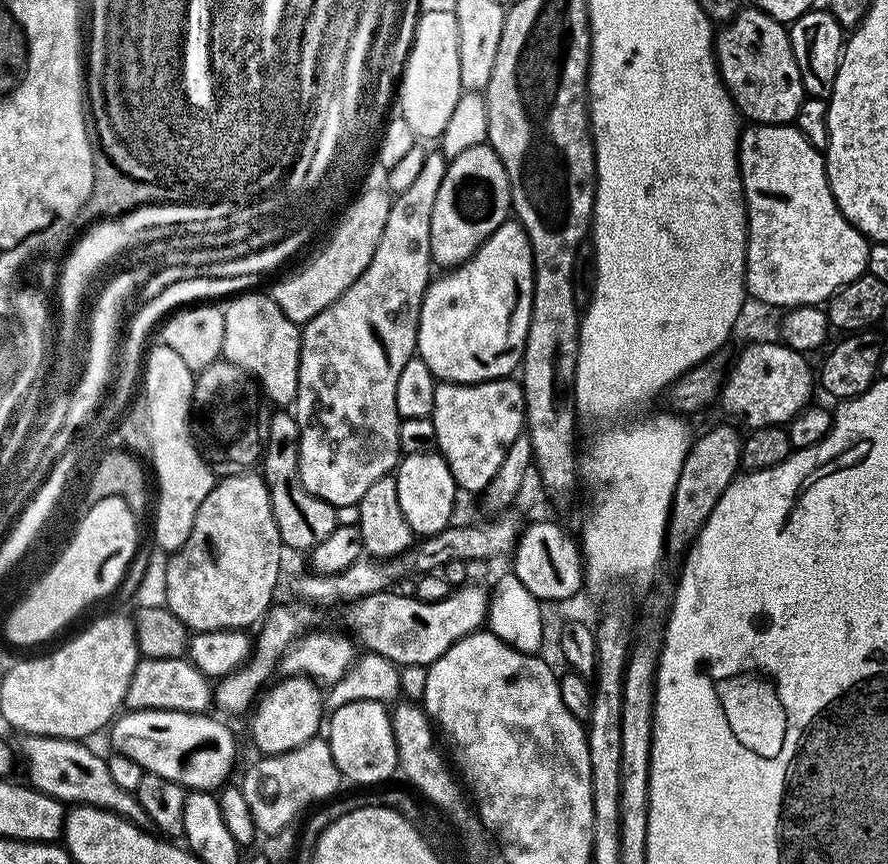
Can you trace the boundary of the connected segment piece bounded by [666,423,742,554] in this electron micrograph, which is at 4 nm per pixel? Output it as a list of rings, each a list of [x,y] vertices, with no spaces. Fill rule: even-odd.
[[[731,423],[720,424],[717,428],[709,430],[705,436],[700,436],[691,441],[688,453],[684,459],[684,465],[680,468],[680,477],[676,483],[676,489],[672,495],[672,510],[668,518],[668,534],[666,537],[666,548],[669,553],[680,552],[684,554],[689,551],[690,545],[704,528],[704,523],[710,518],[714,506],[718,506],[718,498],[730,486],[730,482],[736,479],[741,471],[740,466],[740,445],[742,443],[741,433],[736,433],[731,428]]]

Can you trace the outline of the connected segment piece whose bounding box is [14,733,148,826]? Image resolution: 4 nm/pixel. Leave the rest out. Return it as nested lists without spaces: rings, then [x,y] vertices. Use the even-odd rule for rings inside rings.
[[[19,733],[14,740],[14,750],[22,760],[29,787],[37,792],[53,796],[64,804],[88,804],[95,808],[118,813],[132,824],[145,825],[147,816],[135,795],[122,790],[110,775],[107,759],[98,756],[87,743],[81,740],[58,739],[53,736]]]

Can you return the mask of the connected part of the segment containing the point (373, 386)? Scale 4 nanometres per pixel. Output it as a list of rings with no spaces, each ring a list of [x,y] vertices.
[[[434,150],[428,152],[426,162],[422,164],[422,171],[418,174],[416,181],[407,190],[399,193],[392,201],[390,218],[386,218],[386,230],[378,242],[378,250],[374,250],[374,258],[370,266],[362,275],[348,287],[343,294],[337,298],[322,314],[310,318],[307,324],[303,325],[300,338],[300,378],[296,391],[296,402],[294,405],[294,415],[300,427],[300,473],[302,474],[302,484],[310,494],[322,498],[333,508],[359,505],[362,494],[378,482],[378,478],[389,475],[402,459],[402,449],[400,446],[400,423],[402,417],[398,414],[398,374],[402,374],[402,366],[410,362],[416,355],[416,339],[418,338],[418,318],[420,317],[420,307],[424,301],[424,291],[428,289],[430,281],[433,279],[434,261],[430,248],[430,224],[434,214],[434,200],[438,198],[438,186],[442,186],[442,178],[446,178],[448,160],[443,151]]]

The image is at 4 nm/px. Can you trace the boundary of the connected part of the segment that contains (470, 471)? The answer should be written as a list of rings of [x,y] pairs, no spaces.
[[[516,378],[483,380],[477,384],[437,383],[434,390],[434,410],[430,419],[436,435],[436,447],[444,461],[450,466],[450,474],[454,474],[454,482],[461,493],[483,493],[484,487],[498,474],[498,466],[502,466],[502,458],[506,458],[506,450],[525,431],[524,388]]]

